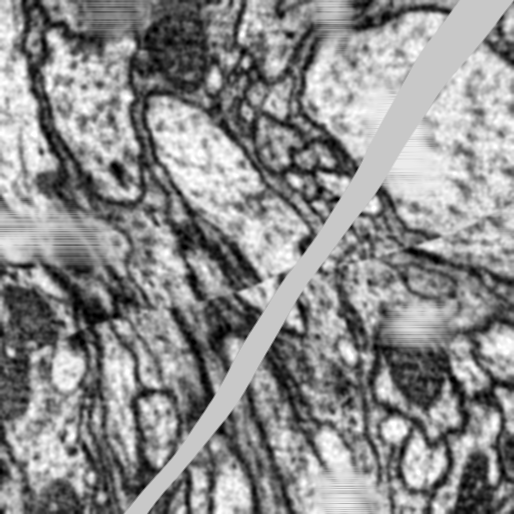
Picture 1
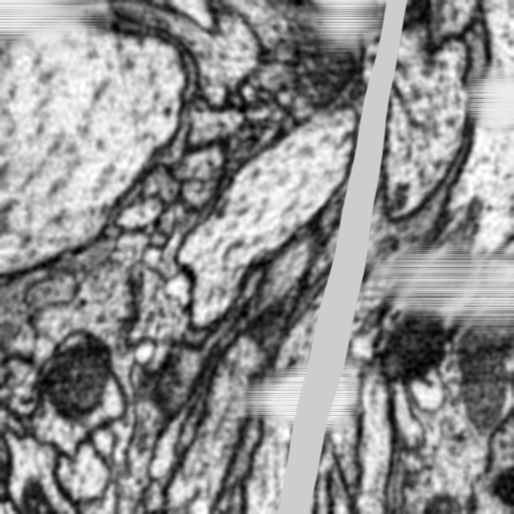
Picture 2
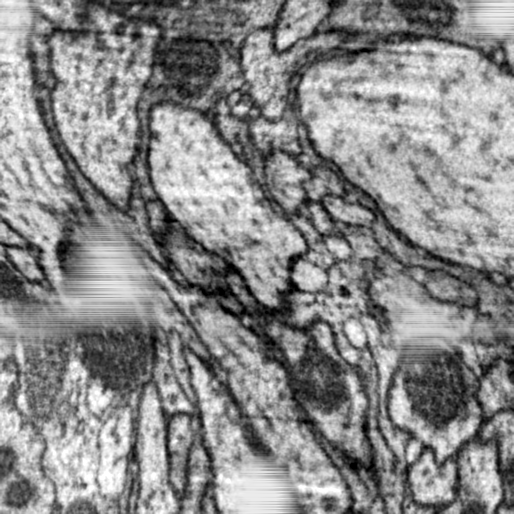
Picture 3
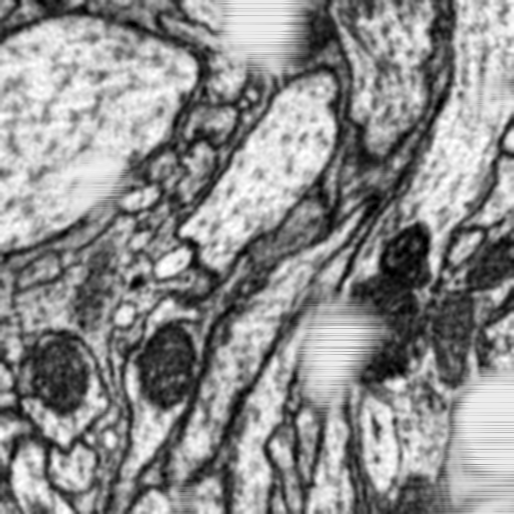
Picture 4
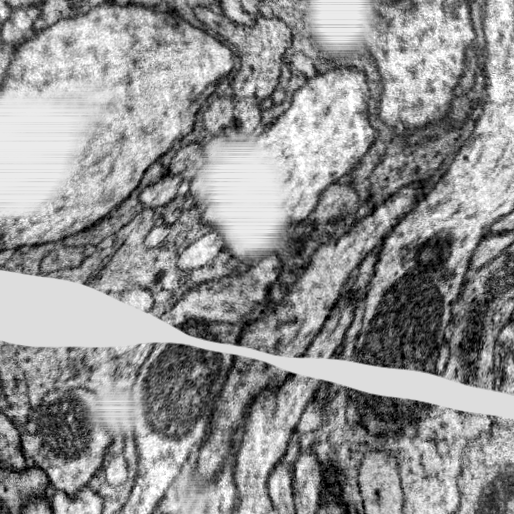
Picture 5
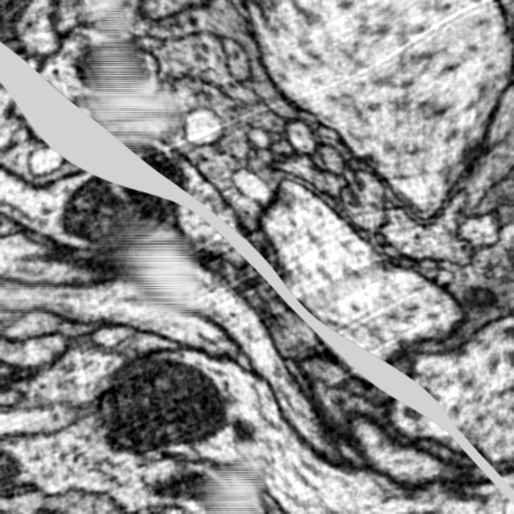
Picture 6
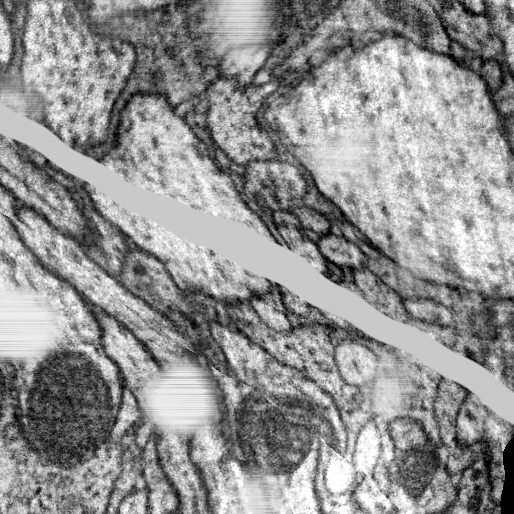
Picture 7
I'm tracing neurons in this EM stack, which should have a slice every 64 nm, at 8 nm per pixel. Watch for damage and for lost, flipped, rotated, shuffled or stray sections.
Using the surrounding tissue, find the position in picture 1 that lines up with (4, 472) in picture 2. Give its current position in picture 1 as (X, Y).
(503, 464)

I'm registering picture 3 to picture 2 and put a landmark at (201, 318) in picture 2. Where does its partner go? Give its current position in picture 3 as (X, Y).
(287, 312)

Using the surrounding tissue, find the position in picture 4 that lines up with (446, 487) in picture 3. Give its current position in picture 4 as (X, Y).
(62, 470)

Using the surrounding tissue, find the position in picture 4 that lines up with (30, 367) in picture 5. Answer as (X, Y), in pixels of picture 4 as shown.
(25, 308)

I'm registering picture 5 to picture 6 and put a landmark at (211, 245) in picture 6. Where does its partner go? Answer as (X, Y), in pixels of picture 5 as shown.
(254, 294)

